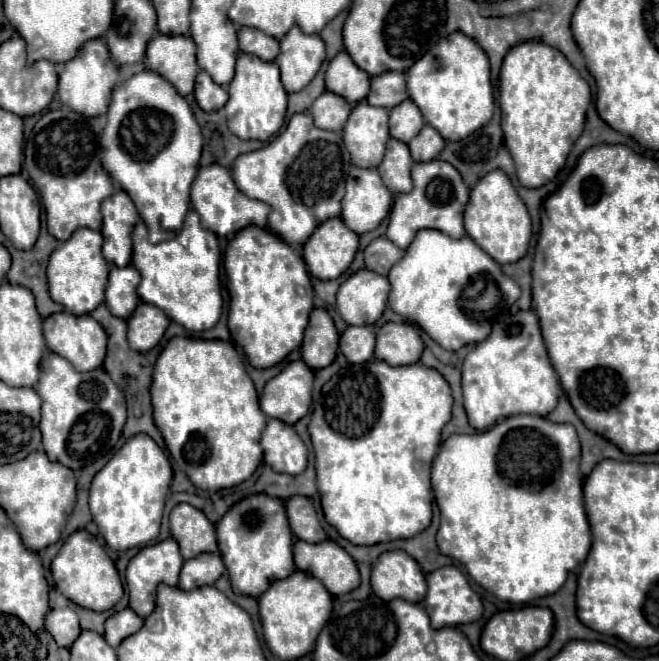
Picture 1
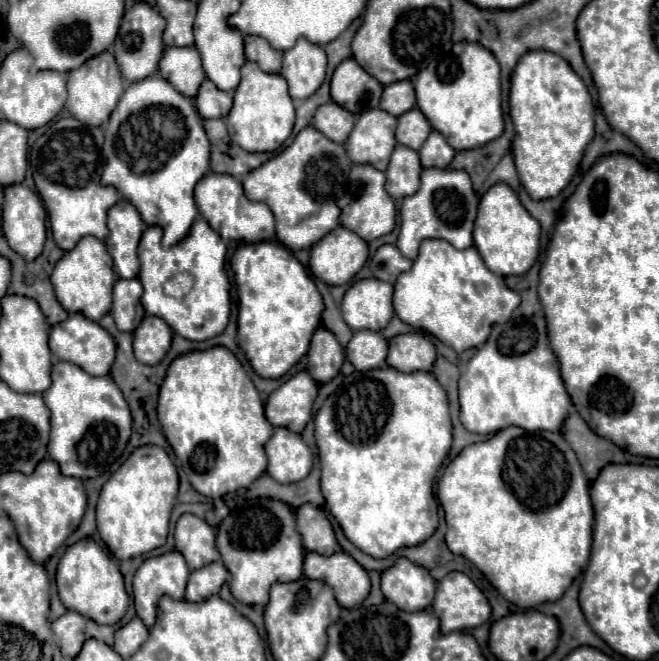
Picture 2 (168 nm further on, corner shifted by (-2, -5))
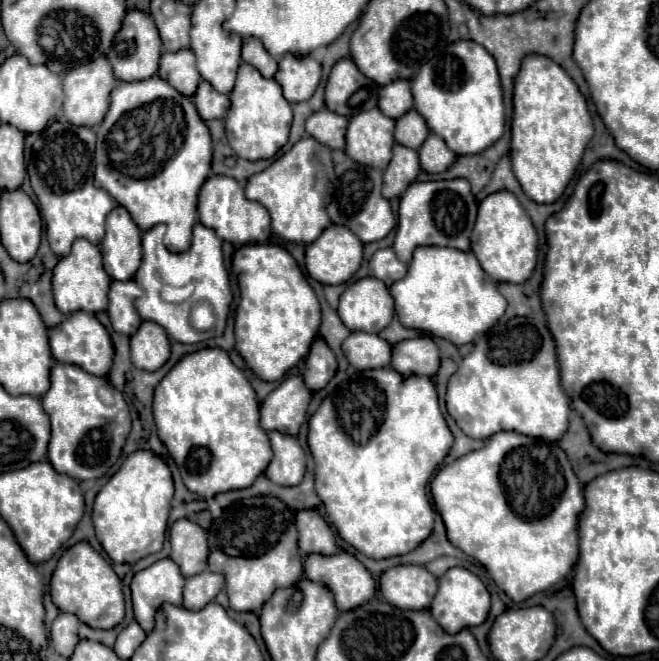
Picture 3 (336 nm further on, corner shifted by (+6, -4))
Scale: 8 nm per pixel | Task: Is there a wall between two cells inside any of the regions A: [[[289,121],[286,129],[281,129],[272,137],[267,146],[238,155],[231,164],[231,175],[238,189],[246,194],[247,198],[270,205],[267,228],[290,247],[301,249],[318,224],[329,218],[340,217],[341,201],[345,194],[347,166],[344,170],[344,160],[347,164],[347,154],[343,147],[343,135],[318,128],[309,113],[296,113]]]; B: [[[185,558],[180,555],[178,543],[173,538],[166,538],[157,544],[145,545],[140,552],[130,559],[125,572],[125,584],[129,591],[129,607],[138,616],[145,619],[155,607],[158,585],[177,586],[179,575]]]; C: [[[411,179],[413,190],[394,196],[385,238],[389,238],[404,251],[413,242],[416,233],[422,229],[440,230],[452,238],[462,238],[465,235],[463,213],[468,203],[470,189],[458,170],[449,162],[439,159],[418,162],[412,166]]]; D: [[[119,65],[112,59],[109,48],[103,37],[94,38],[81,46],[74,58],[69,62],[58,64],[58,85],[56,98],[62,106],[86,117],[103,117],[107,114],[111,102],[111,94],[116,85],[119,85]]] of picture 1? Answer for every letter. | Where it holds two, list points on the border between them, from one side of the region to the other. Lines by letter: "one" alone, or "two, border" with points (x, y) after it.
A: one
B: one
C: one
D: one

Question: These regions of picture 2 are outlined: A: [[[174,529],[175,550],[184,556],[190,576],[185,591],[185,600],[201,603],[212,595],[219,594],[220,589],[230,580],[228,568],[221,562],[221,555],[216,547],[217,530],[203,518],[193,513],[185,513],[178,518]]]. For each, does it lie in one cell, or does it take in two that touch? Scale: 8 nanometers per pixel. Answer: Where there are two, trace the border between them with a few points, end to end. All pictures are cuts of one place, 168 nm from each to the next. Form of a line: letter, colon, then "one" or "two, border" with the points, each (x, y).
A: two, border (220, 561), (209, 562), (191, 571)

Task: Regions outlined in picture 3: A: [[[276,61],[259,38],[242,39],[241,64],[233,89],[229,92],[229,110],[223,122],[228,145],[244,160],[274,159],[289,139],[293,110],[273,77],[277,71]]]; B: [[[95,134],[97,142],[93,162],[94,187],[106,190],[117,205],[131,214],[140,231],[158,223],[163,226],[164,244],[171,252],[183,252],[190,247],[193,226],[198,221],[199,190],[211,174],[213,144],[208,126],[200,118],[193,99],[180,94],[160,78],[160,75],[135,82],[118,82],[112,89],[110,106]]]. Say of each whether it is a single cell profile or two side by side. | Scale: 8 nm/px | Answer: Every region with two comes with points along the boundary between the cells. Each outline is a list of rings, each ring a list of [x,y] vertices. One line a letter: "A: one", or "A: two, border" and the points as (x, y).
A: two, border (241, 61), (253, 65), (265, 77), (273, 77)
B: one

